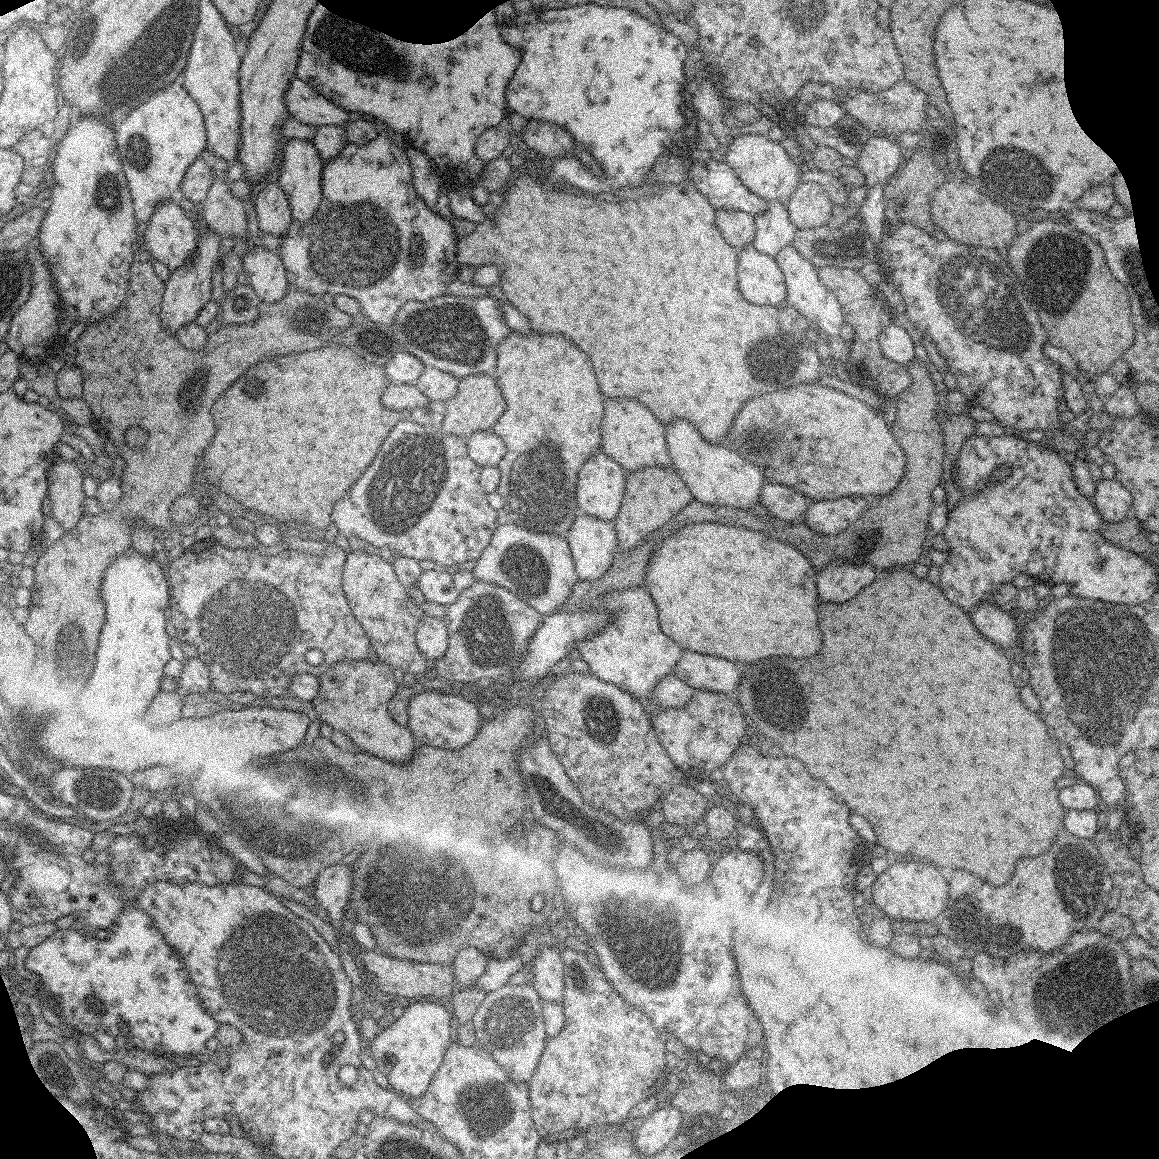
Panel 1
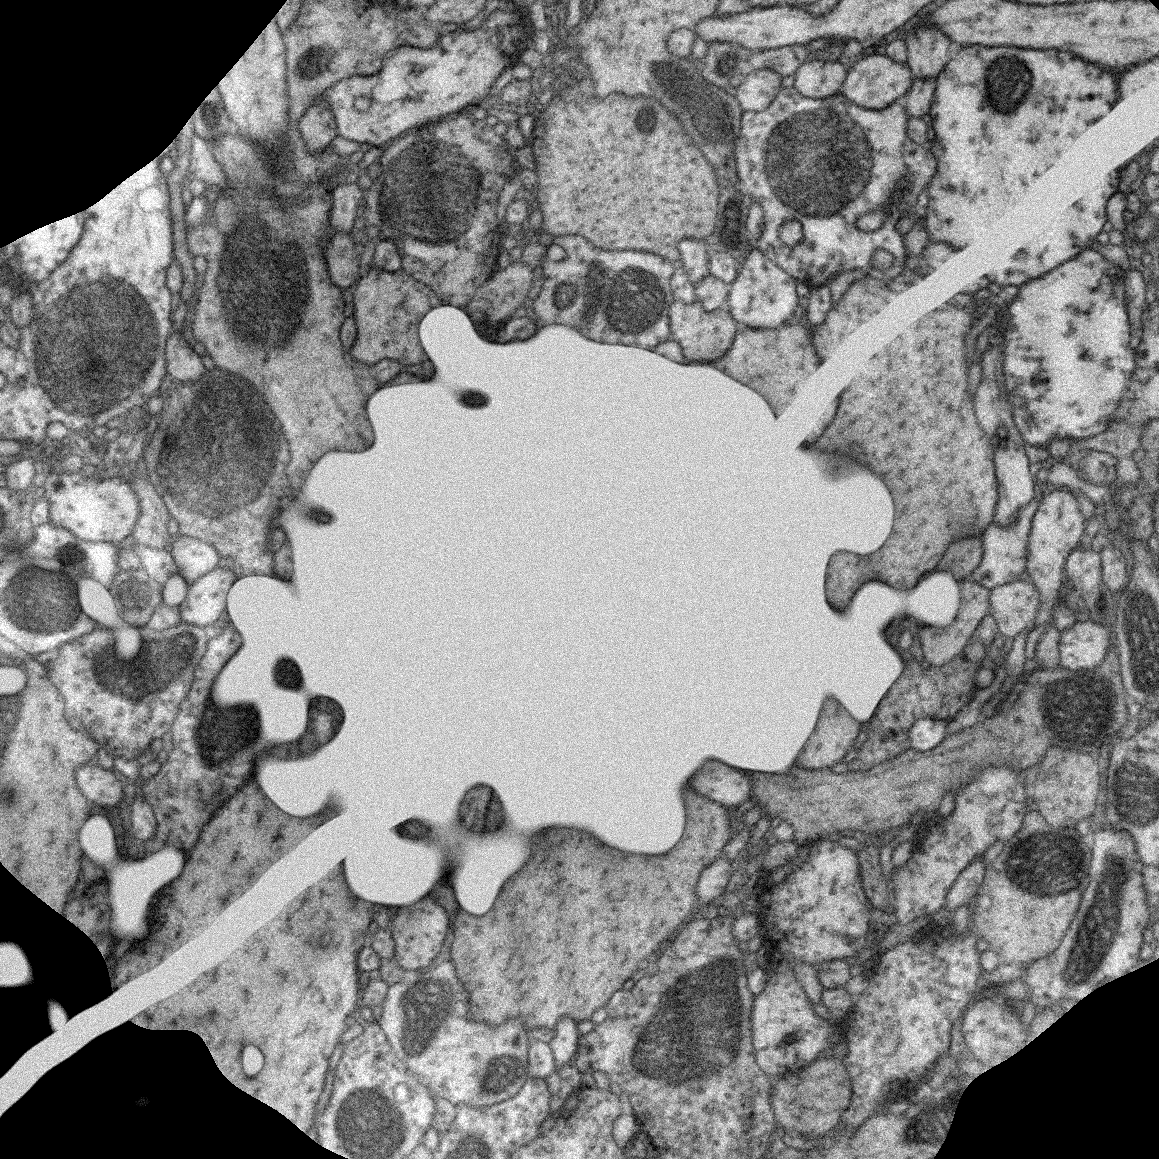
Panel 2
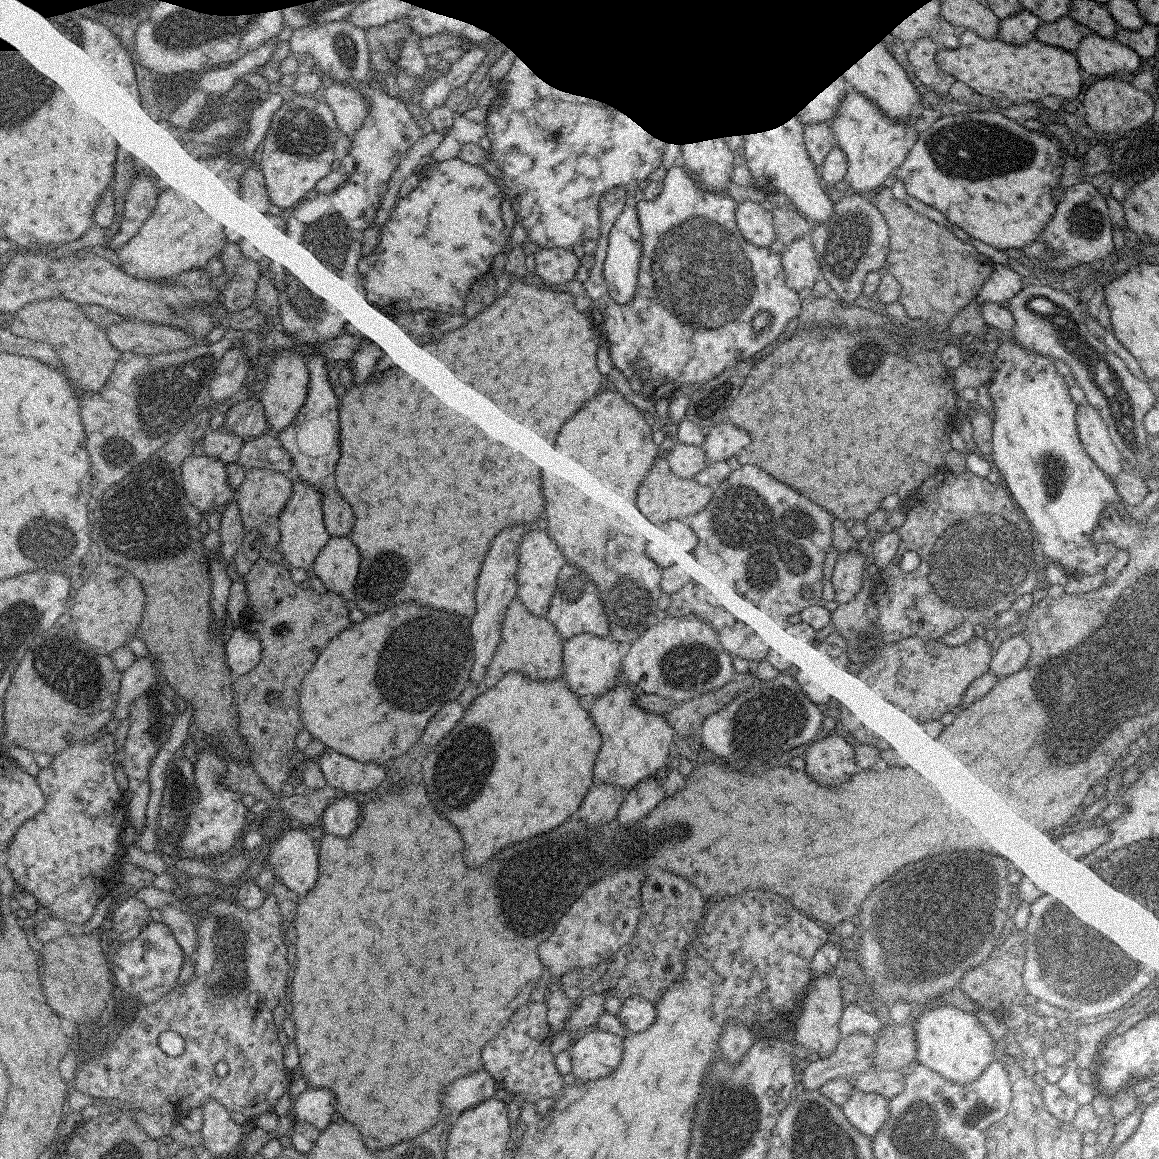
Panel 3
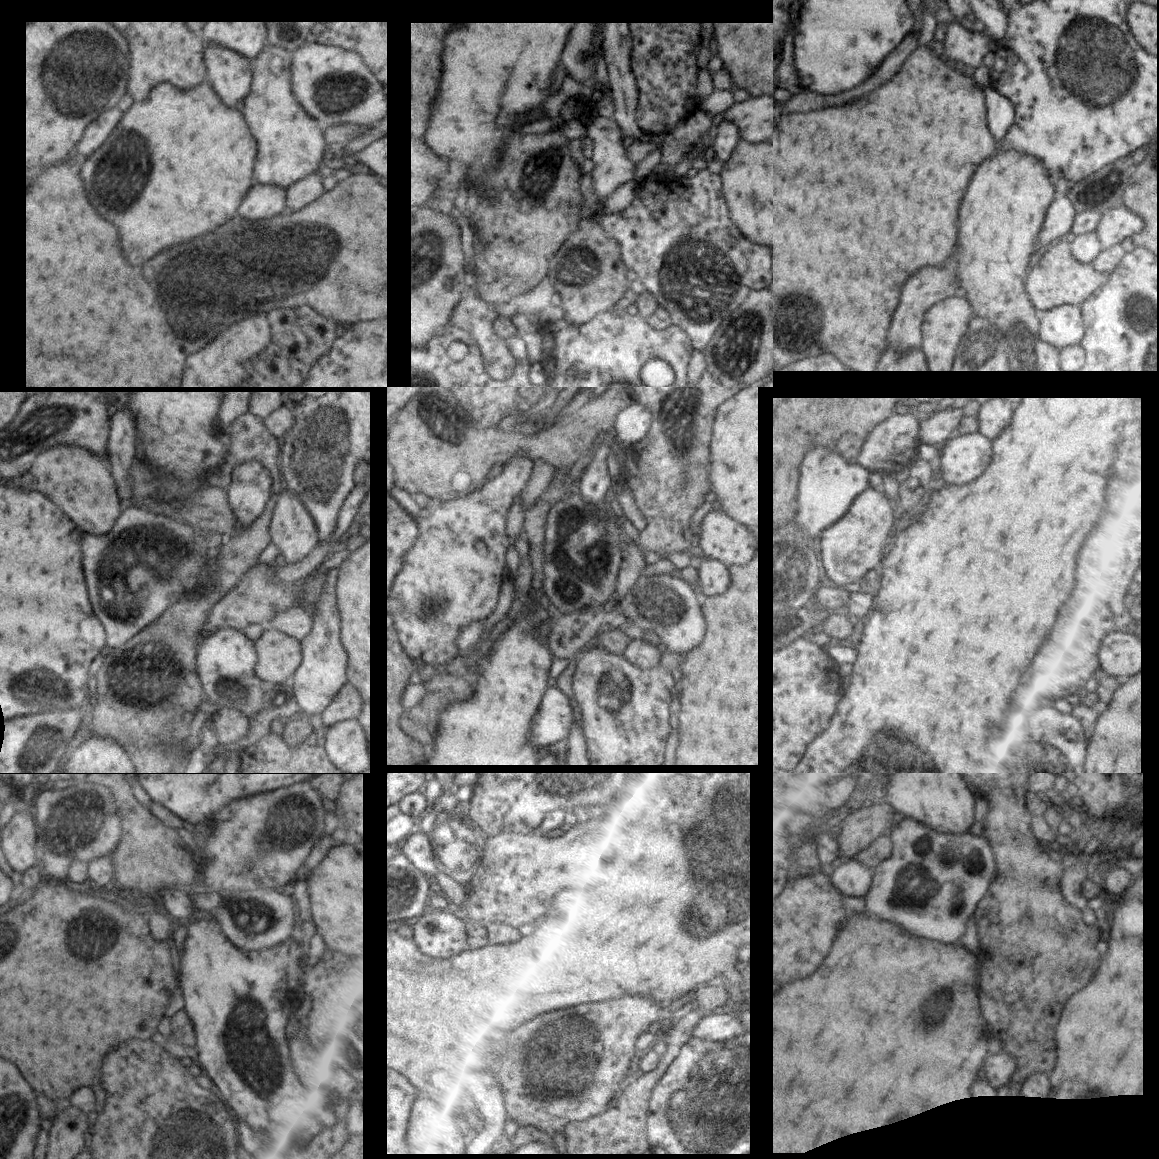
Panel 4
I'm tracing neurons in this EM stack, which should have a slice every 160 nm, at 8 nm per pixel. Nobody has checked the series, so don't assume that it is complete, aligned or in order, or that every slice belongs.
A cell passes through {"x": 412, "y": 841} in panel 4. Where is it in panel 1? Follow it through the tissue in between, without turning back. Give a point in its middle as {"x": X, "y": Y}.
{"x": 433, "y": 639}

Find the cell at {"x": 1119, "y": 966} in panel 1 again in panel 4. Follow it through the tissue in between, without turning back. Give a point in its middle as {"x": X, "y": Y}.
{"x": 785, "y": 702}

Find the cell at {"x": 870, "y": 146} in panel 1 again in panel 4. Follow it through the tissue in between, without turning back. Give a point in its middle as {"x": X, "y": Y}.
{"x": 227, "y": 660}

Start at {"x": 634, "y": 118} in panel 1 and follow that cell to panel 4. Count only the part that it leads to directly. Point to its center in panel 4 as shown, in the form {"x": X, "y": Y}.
{"x": 853, "y": 16}

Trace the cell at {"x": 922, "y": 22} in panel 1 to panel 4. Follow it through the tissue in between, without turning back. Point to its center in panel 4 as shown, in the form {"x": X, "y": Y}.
{"x": 81, "y": 483}

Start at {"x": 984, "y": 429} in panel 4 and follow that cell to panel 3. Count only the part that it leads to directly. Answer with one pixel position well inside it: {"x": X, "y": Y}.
{"x": 634, "y": 1013}

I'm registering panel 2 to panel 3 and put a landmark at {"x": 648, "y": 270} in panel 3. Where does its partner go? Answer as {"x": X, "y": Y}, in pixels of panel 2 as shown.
{"x": 868, "y": 185}

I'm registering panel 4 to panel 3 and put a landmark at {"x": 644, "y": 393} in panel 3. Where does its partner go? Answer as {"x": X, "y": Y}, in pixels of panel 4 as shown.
{"x": 1035, "y": 183}

